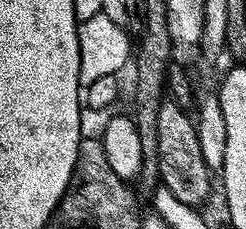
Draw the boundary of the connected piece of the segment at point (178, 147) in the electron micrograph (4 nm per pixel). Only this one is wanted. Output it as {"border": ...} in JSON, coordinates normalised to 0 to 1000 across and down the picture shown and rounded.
{"border":[[[667,432],[650,445],[650,480],[634,507],[634,607],[626,646],[634,646],[634,703],[650,716],[650,790],[663,821],[740,886],[785,904],[813,904],[813,891],[862,843],[862,782],[870,755],[846,738],[841,712],[825,703],[817,629],[797,585],[797,533],[764,498],[756,476],[699,437]]]}

